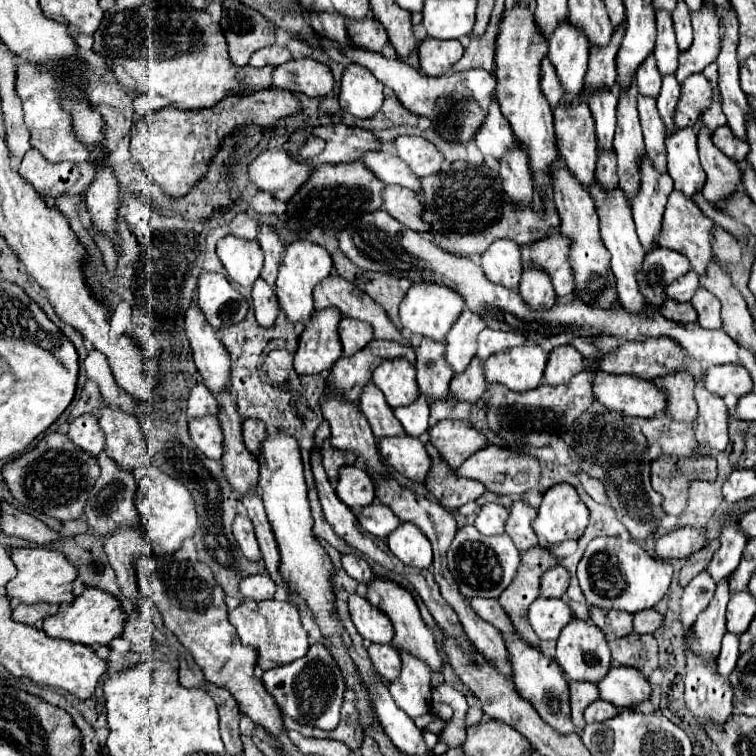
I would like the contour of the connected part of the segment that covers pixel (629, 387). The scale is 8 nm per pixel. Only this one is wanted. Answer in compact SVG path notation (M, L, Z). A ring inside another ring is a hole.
M589 362L587 368L593 370L595 400L607 410L635 418L653 418L665 410L667 398L653 386L653 382L631 378L631 374L603 374L595 370L595 362Z

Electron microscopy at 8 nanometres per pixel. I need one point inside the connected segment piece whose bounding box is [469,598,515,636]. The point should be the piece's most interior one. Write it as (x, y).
(489, 610)

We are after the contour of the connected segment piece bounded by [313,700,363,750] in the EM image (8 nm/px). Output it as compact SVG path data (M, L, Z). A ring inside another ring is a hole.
M345 700L341 706L341 722L335 730L325 732L315 728L313 732L315 738L329 738L329 740L339 740L347 744L351 750L357 750L363 742L363 724L359 718L359 710L355 706L355 700Z

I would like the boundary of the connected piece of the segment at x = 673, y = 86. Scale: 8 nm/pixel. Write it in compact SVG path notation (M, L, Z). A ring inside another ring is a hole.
M663 76L663 88L657 98L657 110L667 128L667 134L675 132L673 116L675 116L675 106L679 102L679 94L681 94L681 86L677 84L675 76Z

